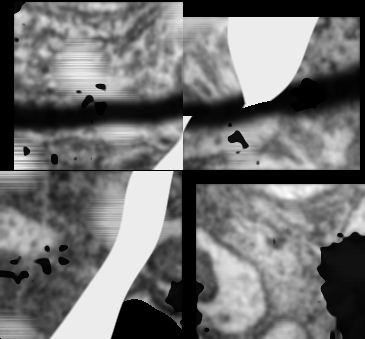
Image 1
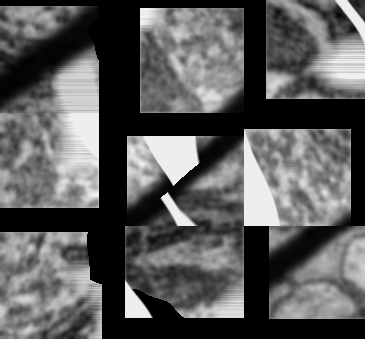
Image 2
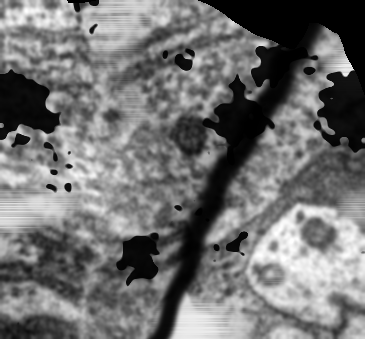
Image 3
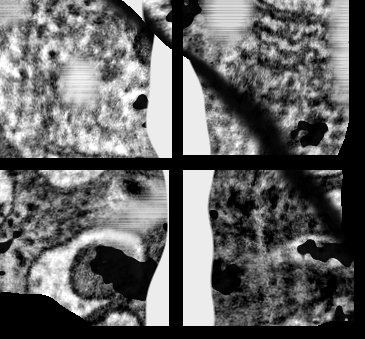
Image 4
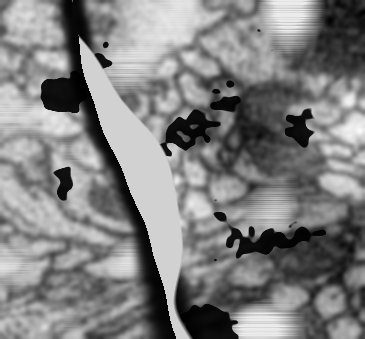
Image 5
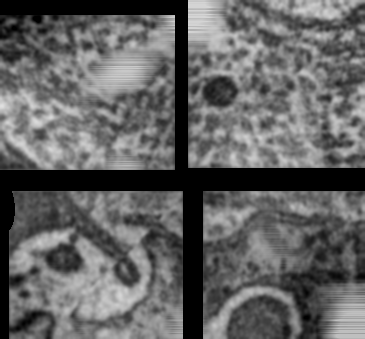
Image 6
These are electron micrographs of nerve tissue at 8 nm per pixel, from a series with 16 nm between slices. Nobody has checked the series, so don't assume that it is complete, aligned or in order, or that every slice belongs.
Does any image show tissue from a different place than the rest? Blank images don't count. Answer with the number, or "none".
5

